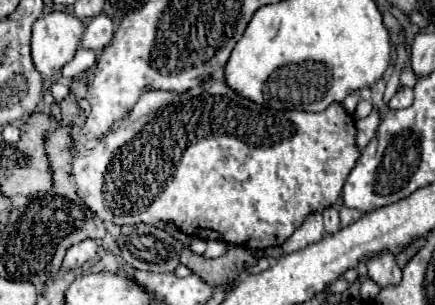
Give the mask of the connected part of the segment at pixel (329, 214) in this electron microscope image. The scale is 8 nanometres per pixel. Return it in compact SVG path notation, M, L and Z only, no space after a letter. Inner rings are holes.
M334 207L326 208L326 219L324 219L324 229L326 233L336 233L340 229L340 219L338 211Z

